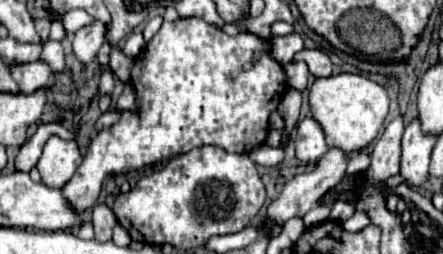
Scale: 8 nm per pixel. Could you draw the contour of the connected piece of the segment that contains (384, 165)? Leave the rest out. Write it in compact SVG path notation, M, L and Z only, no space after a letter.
M395 118L385 126L381 140L377 140L371 152L369 174L375 182L385 182L387 178L399 174L401 136L403 136L403 118Z

